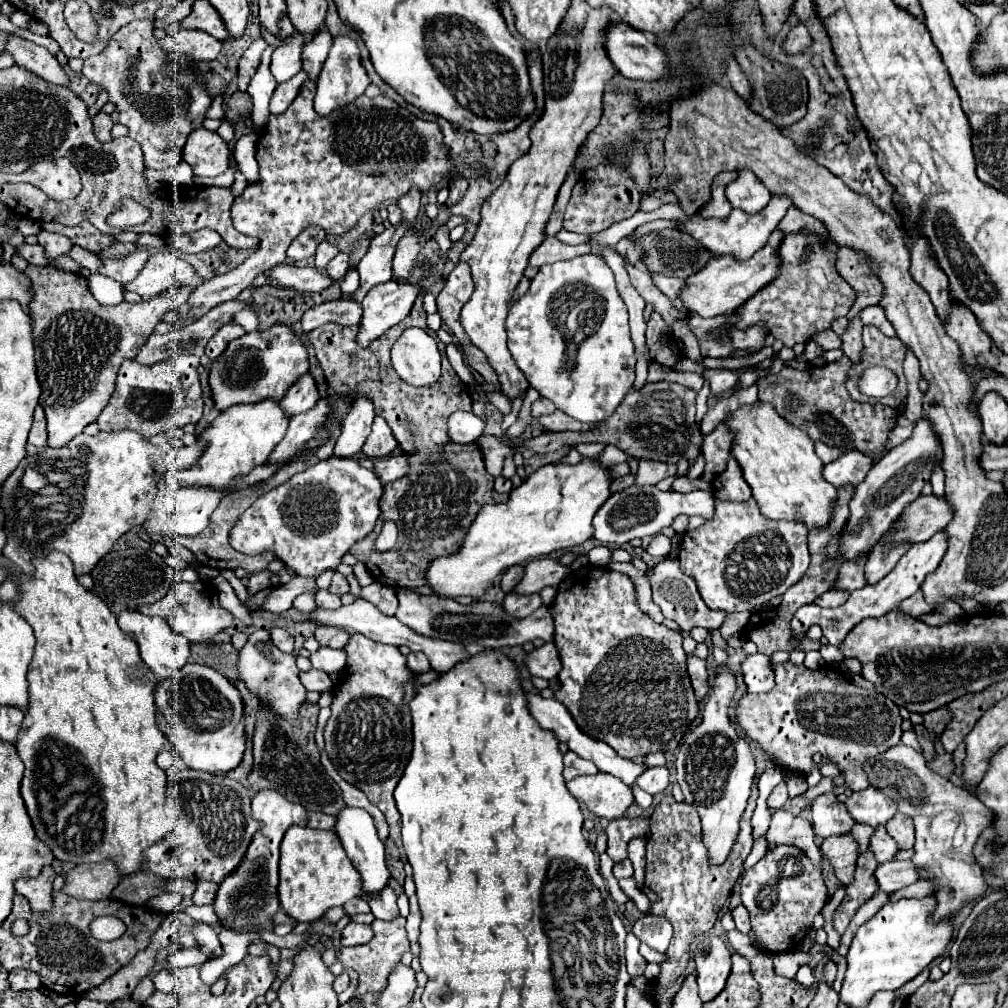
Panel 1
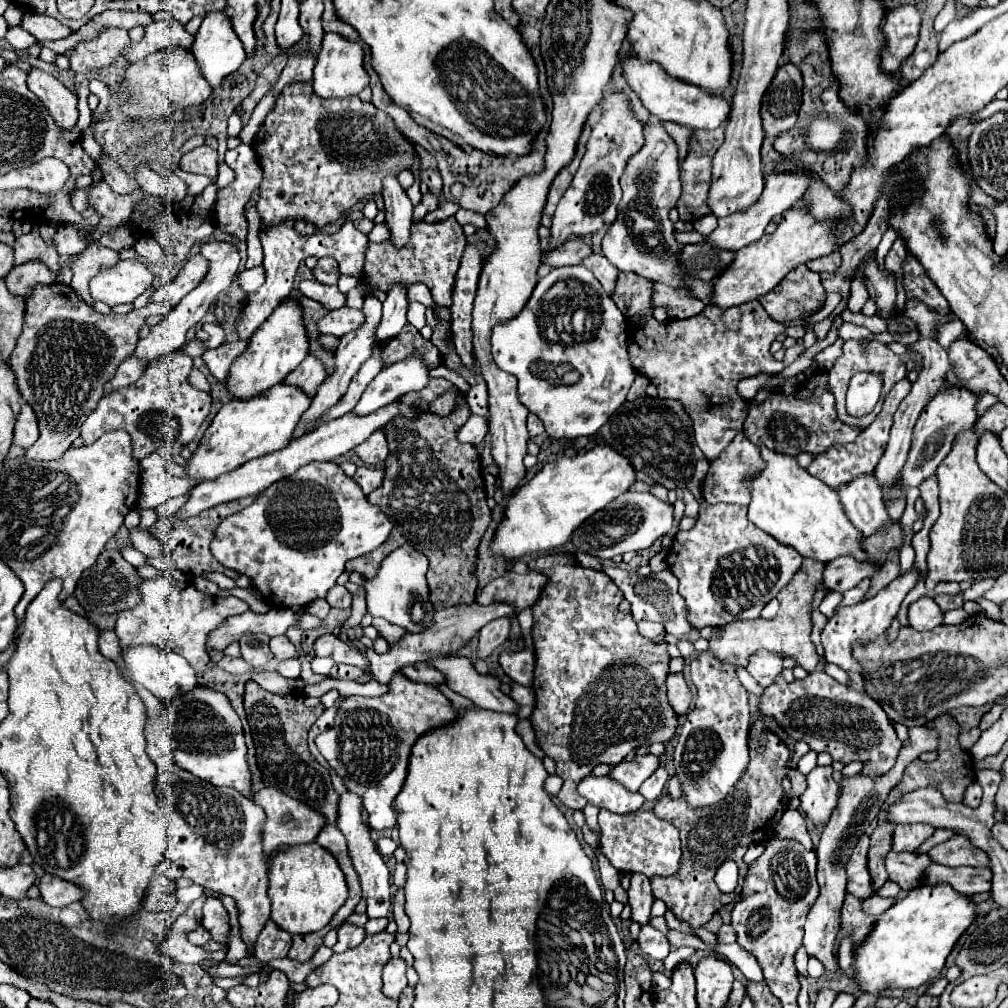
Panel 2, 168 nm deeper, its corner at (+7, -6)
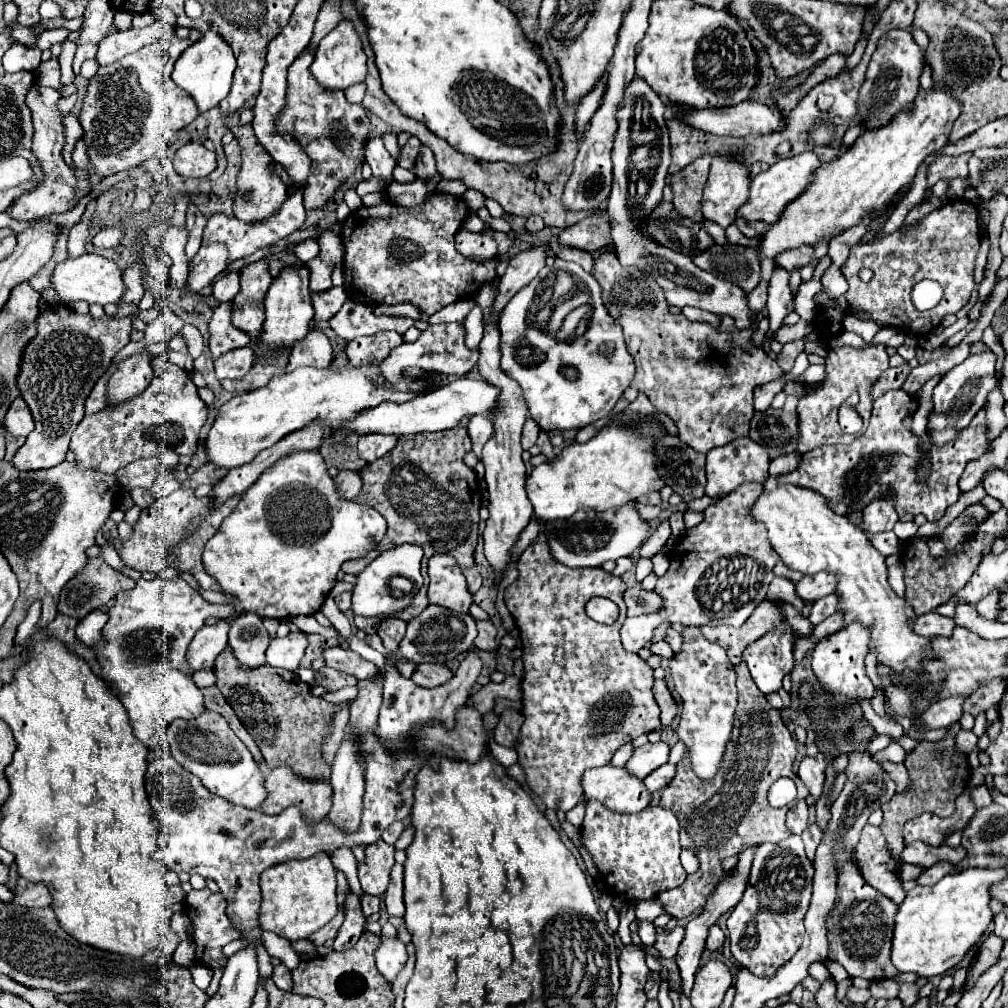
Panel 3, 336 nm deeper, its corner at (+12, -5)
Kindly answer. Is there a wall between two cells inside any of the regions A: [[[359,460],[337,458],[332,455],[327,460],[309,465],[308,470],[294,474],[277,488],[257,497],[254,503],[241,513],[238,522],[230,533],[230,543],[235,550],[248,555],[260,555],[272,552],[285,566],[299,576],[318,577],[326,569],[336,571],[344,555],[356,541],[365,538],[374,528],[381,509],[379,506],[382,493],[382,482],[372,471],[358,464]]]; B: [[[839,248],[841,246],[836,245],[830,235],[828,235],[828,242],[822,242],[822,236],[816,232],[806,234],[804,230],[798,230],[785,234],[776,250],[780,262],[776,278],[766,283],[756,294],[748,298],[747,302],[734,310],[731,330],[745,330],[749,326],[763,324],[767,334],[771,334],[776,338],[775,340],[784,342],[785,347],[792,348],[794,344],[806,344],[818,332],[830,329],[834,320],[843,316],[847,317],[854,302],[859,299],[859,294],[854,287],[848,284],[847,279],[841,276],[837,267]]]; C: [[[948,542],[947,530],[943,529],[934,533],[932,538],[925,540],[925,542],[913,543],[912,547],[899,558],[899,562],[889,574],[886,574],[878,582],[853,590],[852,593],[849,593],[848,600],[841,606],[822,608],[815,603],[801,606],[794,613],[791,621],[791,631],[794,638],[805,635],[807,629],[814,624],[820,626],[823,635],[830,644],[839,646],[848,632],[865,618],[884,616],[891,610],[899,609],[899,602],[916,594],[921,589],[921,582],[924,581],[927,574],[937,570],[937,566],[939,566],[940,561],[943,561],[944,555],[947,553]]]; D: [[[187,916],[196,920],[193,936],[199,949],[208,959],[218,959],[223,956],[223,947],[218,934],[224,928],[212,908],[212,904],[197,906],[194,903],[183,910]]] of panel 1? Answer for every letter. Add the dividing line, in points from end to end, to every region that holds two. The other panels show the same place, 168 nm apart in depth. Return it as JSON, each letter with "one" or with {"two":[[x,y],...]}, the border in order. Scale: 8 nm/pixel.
{"A":"one","B":"one","C":"one","D":{"two":[[196,922],[205,921],[218,932]]}}

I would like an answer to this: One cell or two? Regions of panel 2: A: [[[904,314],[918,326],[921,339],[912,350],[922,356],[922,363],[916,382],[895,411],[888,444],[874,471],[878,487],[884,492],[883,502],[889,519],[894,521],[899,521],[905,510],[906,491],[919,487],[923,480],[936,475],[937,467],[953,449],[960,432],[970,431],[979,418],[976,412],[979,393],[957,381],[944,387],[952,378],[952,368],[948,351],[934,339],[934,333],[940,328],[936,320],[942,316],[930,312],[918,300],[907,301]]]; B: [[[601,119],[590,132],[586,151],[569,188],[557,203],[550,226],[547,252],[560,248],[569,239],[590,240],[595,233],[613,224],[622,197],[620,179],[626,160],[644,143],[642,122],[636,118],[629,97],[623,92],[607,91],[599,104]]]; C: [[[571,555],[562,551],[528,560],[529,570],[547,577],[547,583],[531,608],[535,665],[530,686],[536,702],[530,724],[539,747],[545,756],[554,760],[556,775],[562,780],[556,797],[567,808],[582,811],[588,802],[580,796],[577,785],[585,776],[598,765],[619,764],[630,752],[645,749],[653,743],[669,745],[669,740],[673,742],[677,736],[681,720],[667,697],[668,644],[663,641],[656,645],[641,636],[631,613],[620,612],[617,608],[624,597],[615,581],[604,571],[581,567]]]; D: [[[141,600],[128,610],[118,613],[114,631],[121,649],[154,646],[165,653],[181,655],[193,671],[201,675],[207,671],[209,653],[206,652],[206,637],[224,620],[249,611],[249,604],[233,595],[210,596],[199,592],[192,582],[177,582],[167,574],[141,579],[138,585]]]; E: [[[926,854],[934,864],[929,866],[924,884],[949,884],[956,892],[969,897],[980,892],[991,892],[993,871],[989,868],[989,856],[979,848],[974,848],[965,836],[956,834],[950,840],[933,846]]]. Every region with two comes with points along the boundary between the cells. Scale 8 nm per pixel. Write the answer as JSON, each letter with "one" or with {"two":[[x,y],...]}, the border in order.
{"A":{"two":[[944,387],[926,404],[912,428],[911,444],[899,479],[899,485],[905,491]]},"B":"one","C":"one","D":"one","E":{"two":[[934,863],[948,866],[988,867]]}}

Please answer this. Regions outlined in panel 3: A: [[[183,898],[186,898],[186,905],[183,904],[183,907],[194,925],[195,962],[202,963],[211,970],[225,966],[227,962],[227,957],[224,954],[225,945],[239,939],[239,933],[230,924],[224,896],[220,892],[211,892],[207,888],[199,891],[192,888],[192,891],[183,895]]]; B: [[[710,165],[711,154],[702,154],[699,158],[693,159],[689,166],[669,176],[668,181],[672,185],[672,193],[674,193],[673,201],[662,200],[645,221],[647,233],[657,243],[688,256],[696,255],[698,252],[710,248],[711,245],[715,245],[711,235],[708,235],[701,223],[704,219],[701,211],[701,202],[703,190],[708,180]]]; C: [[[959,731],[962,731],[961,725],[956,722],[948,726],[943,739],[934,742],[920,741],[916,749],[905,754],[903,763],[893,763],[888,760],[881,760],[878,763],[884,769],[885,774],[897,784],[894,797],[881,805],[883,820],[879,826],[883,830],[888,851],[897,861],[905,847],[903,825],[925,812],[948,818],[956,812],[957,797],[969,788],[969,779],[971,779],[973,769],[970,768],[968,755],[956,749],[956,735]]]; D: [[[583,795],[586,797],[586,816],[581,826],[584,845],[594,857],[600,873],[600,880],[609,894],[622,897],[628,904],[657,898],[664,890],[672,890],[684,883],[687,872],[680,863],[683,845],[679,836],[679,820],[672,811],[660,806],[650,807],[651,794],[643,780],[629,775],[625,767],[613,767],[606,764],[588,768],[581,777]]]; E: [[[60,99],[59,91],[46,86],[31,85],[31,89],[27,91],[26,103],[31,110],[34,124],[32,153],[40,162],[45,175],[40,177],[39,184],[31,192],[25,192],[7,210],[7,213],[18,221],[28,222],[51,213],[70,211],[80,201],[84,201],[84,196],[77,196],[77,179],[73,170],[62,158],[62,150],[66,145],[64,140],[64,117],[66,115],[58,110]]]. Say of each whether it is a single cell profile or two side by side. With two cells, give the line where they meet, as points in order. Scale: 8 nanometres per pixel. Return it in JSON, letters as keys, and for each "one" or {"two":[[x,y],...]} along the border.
{"A":"one","B":{"two":[[671,202],[674,209],[682,216],[700,222]]},"C":{"two":[[903,763],[909,782],[905,789],[897,792]]},"D":{"two":[[586,800],[593,798],[607,808],[622,813],[638,812],[649,806]]},"E":"one"}

